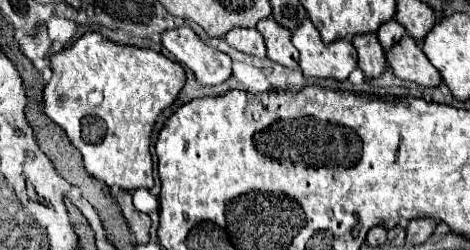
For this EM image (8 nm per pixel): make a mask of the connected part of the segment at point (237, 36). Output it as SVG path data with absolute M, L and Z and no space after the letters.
M237 27L237 29L231 29L227 35L225 35L227 43L247 55L253 55L253 57L265 57L265 43L263 43L263 37L257 33L257 29L243 29L243 27Z

